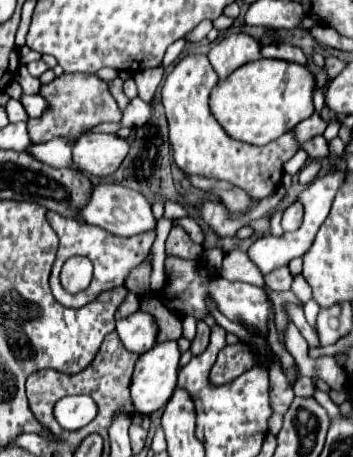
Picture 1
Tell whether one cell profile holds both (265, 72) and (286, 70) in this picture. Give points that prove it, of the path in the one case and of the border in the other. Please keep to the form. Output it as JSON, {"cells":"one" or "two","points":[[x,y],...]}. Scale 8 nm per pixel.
{"cells":"one","points":[[275,69]]}

